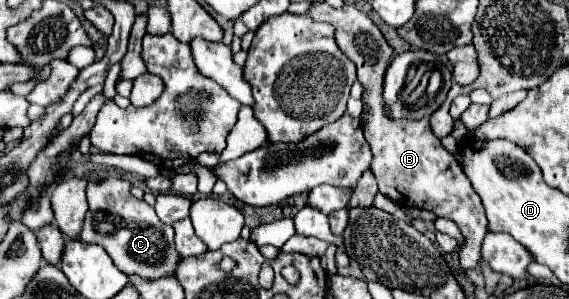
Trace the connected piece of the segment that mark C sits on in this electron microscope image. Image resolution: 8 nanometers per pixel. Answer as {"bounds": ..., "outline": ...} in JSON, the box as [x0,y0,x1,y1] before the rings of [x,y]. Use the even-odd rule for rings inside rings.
{"bounds":[81,178,181,280],"outline":[[[103,178],[87,184],[89,212],[85,216],[81,240],[85,244],[103,246],[115,266],[127,276],[139,276],[145,280],[173,276],[175,264],[181,260],[173,244],[173,228],[163,224],[149,204],[133,198],[129,188],[131,184],[119,178]]]}

